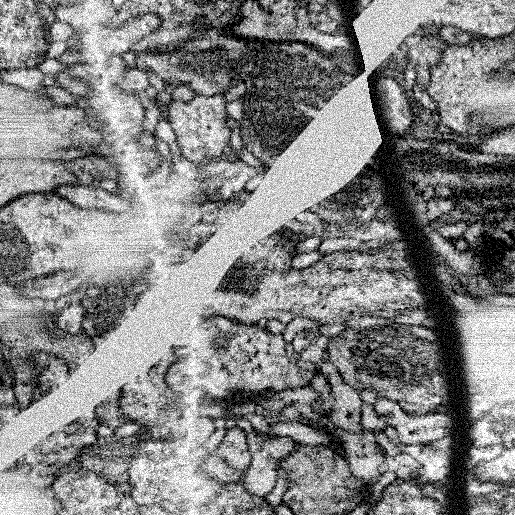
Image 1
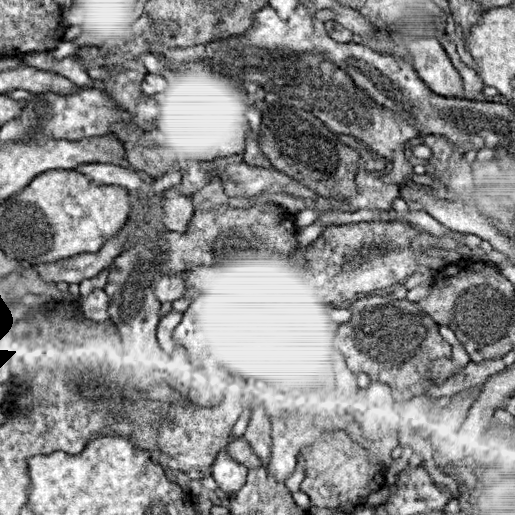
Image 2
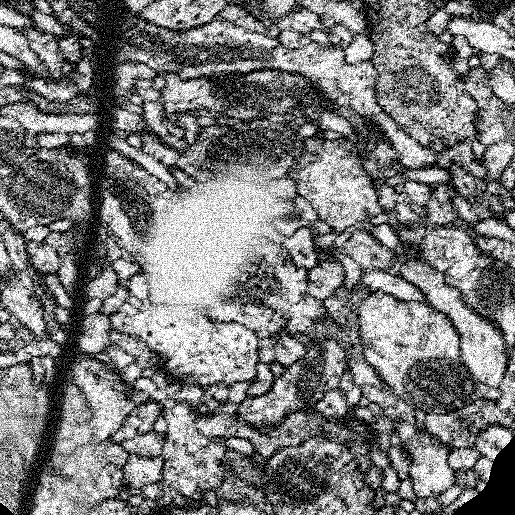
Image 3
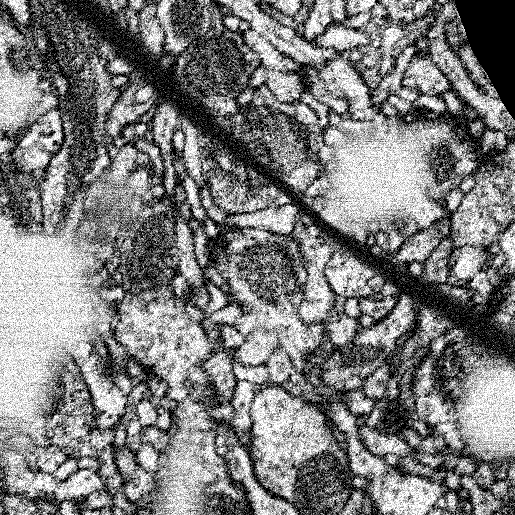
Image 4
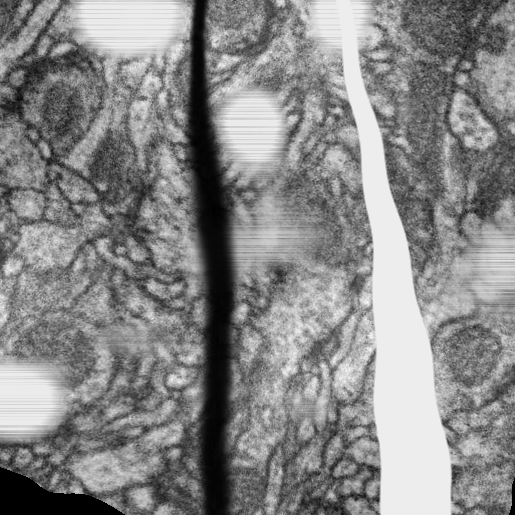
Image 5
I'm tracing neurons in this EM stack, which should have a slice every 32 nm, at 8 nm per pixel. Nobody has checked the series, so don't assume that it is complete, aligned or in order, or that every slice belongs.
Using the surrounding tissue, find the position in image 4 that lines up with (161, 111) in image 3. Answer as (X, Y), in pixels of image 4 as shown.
(142, 153)

